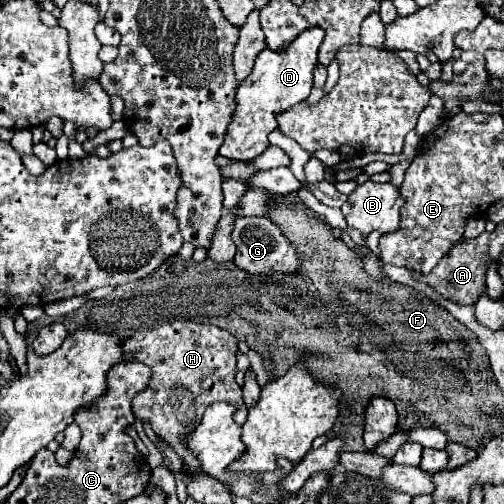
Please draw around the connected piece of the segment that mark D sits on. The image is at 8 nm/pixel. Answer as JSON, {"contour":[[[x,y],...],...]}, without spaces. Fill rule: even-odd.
{"contour":[[[307,28],[299,34],[287,52],[273,52],[265,48],[255,62],[253,72],[239,84],[237,90],[237,110],[233,114],[233,122],[227,130],[225,142],[219,148],[219,154],[229,160],[243,160],[249,162],[257,158],[267,146],[267,136],[271,130],[277,128],[277,114],[293,108],[295,104],[303,102],[313,86],[313,68],[317,66],[317,48],[323,42],[325,32],[321,28]]]}

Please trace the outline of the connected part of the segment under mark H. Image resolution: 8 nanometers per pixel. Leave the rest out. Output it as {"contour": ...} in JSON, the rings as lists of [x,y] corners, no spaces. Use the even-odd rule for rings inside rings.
{"contour":[[[175,320],[135,332],[123,344],[123,352],[129,360],[143,362],[153,370],[149,388],[139,392],[133,400],[133,414],[141,422],[149,422],[151,430],[183,456],[183,464],[187,464],[191,472],[201,472],[201,464],[187,448],[187,434],[199,426],[203,412],[213,402],[227,400],[243,408],[243,390],[235,382],[237,338],[217,326]]]}

